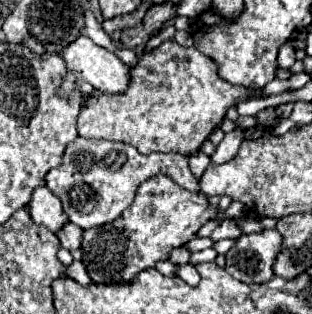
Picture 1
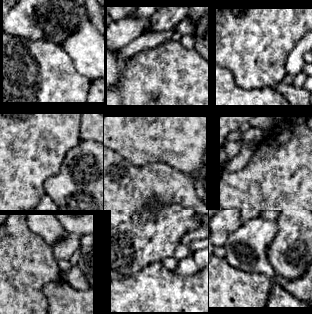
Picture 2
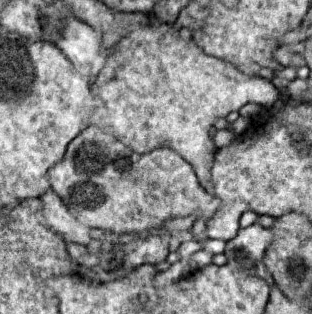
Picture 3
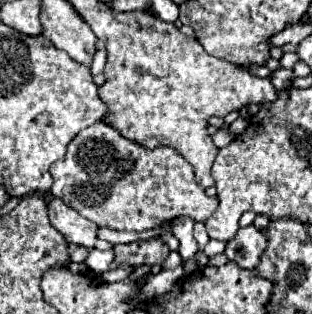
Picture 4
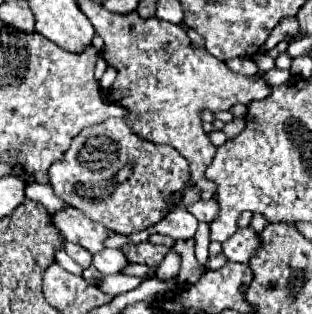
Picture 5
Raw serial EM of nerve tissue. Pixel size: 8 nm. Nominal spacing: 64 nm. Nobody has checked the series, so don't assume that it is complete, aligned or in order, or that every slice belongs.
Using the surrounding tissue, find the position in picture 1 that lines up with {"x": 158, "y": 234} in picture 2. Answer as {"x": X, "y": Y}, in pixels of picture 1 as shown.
{"x": 151, "y": 237}

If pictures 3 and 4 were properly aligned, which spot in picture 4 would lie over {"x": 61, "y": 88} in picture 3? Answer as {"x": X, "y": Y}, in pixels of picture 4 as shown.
{"x": 61, "y": 88}

